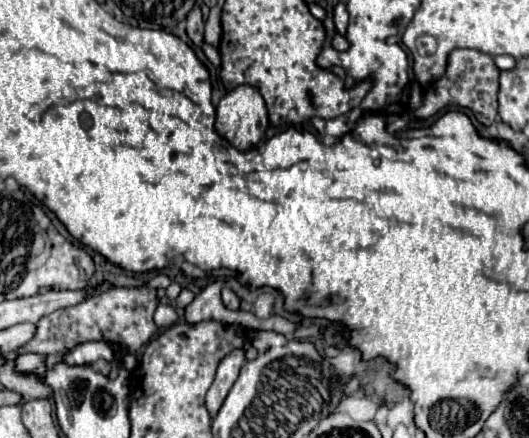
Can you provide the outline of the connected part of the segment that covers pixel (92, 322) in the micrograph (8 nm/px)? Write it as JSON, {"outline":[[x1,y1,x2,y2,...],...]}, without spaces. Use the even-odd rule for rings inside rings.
{"outline":[[110,288,86,302,80,302,72,308,62,308,38,322,38,330,34,338,20,348,18,352,44,352,48,356,48,364,60,362,74,346,86,340,106,340,120,342,130,352,138,352,142,346,150,342,150,338,158,332,158,326,152,320,152,314,158,306,154,288]]}

